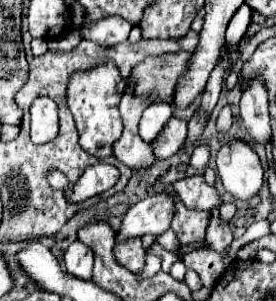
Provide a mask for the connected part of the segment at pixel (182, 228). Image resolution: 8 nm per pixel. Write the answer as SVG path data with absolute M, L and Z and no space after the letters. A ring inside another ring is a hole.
M176 198L176 214L174 214L174 232L180 240L180 244L194 244L200 242L206 236L210 212L194 212L188 210L178 198Z

